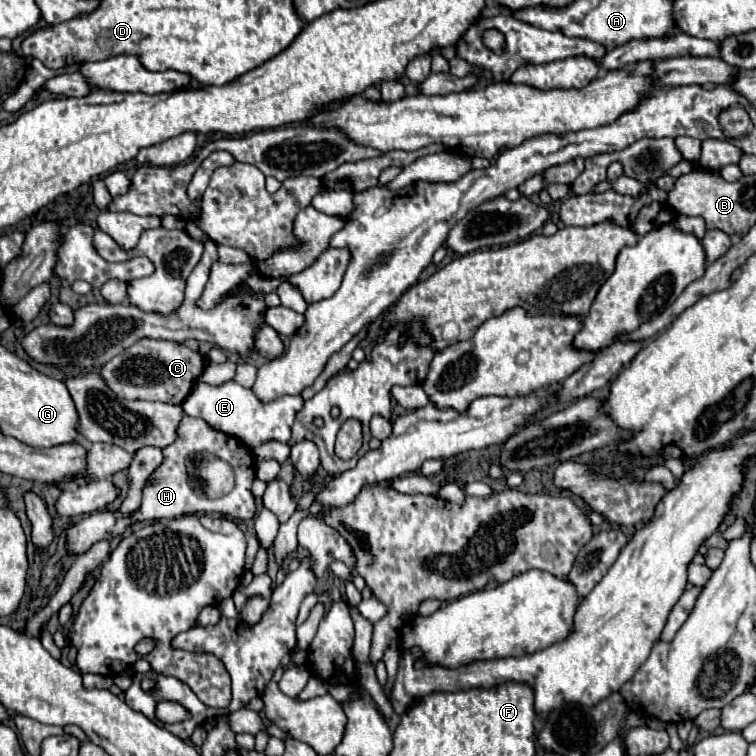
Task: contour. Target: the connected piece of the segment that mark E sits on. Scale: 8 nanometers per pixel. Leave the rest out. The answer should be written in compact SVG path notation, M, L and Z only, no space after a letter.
M228 380L220 386L196 382L194 390L190 390L190 398L186 398L186 402L182 402L184 414L202 418L212 428L216 428L228 436L240 438L242 442L246 442L252 448L262 446L264 442L270 442L270 440L288 442L290 440L290 428L294 424L294 416L302 406L304 406L302 396L282 396L278 400L264 404L254 396L252 390L240 386L234 380Z

